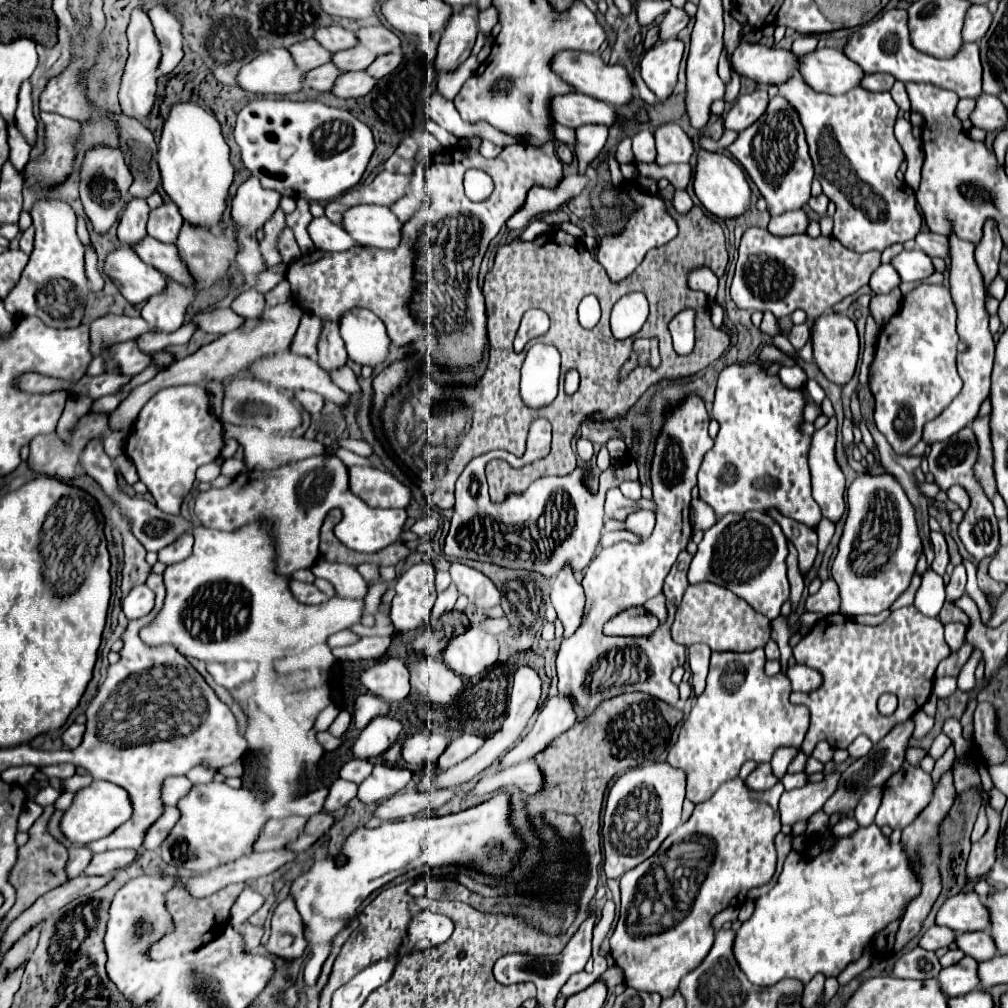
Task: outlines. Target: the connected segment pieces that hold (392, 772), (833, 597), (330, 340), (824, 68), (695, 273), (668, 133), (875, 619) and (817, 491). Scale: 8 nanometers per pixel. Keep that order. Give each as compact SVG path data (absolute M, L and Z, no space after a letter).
M375 764L372 773L360 783L358 799L362 803L378 803L398 791L402 791L412 779L410 770Z
M828 579L822 583L820 591L816 595L810 595L804 603L806 611L820 611L824 615L832 615L838 613L840 607L840 595L838 595L838 587L834 583L834 579Z
M322 319L322 333L318 341L318 365L330 371L346 365L346 359L348 355L344 349L344 341L338 333L338 323Z
M816 49L798 57L798 73L814 91L842 95L860 85L864 71L838 49Z
M694 267L688 273L688 287L692 291L704 291L710 301L714 301L718 291L718 277L710 267Z
M674 123L660 125L654 131L656 137L656 163L668 165L668 163L688 163L694 155L694 145L690 137Z
M885 610L878 615L858 615L854 617L854 620L857 623L864 625L878 625L882 623L882 621L885 621L889 617L890 613L890 610Z
M836 417L812 435L812 447L808 455L812 471L812 495L822 509L822 517L830 519L834 525L842 519L846 511L844 503L844 473L834 459L836 443Z

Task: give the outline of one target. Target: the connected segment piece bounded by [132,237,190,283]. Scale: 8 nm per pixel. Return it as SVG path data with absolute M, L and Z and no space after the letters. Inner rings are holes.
M144 237L144 241L140 241L140 245L132 245L132 249L136 251L136 255L144 263L152 265L160 273L166 273L166 275L170 275L172 279L176 279L180 283L188 283L190 281L190 277L186 273L186 267L182 265L174 245L160 243L154 237Z

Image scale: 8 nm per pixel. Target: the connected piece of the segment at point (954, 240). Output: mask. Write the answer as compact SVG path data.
M954 233L948 235L948 251L950 251L950 267L948 267L948 283L950 283L950 293L958 309L958 335L960 341L966 345L964 353L958 353L956 365L958 365L958 375L964 381L962 391L956 395L956 399L944 409L936 419L932 419L928 425L924 425L922 441L926 441L928 447L932 447L936 441L944 441L964 429L968 423L974 421L980 405L990 393L990 373L992 373L992 363L994 363L994 339L988 329L988 311L986 311L986 287L984 287L984 277L976 265L974 259L974 249L976 245L970 241L964 241L956 237Z

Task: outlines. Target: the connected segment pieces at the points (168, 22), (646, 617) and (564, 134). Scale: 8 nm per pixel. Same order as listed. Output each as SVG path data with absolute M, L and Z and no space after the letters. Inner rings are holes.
M154 7L150 11L152 17L152 25L154 25L154 33L158 37L160 43L160 51L162 51L162 59L158 65L158 77L172 73L178 63L182 61L182 31L180 31L180 21L168 13L164 7Z
M632 607L608 619L604 625L604 633L638 637L638 635L650 635L656 627L658 627L656 617L652 617L650 613L644 613L644 607Z
M552 123L552 125L550 125L550 131L552 131L552 135L556 137L556 141L572 147L572 143L574 143L574 131L572 131L572 129L568 129L568 127L564 127L564 125L558 125L558 123Z

